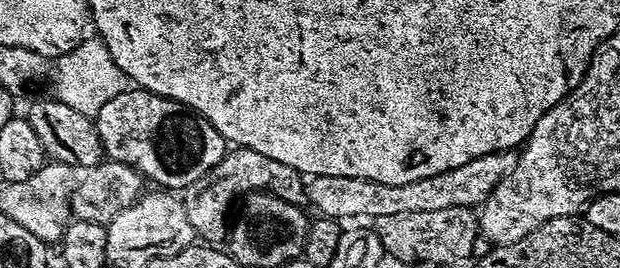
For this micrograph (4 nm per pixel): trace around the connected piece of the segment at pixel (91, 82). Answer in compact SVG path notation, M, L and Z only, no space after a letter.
M100 37L89 38L82 38L65 55L56 56L55 66L51 71L52 94L59 101L63 101L63 105L71 105L71 109L79 109L79 113L95 117L99 109L103 109L103 105L111 101L111 97L126 90L127 80L119 65L115 65L104 41Z

